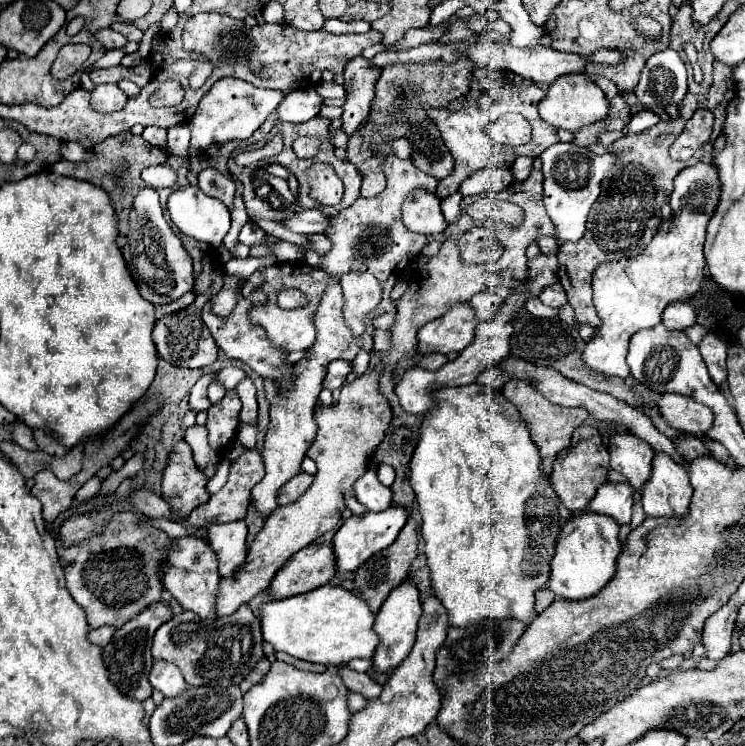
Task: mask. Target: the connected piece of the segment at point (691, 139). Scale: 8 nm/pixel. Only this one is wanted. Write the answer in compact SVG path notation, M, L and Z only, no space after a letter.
M698 109L686 123L682 135L670 148L670 157L678 161L688 161L706 141L708 141L714 122L714 115L708 109Z

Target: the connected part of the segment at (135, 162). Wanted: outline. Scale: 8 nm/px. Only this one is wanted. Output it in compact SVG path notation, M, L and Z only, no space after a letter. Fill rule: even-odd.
M130 131L122 133L122 135L114 135L110 139L104 139L100 145L94 145L90 151L88 151L88 161L86 163L78 163L72 167L72 175L78 177L78 179L84 179L84 181L90 181L98 187L102 187L110 199L112 199L112 205L114 209L118 211L118 217L120 217L120 223L118 223L118 231L122 235L128 233L128 219L130 219L130 209L132 209L132 199L134 195L144 187L144 181L140 179L140 171L144 167L150 167L150 165L156 165L156 163L172 163L174 171L178 173L178 187L188 187L190 181L188 181L188 169L190 169L190 161L188 159L180 159L180 157L174 157L174 155L168 155L166 151L146 143L142 137L136 137L132 135ZM108 167L126 167L126 179L124 179L124 185L126 189L118 189L114 183L112 183L112 175L108 175Z

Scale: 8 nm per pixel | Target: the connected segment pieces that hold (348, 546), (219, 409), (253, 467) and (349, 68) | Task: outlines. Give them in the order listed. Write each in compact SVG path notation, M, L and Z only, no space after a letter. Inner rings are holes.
M390 507L388 511L380 513L370 513L366 511L364 515L352 515L342 523L342 527L336 531L332 539L332 549L334 549L334 559L336 559L336 573L348 575L354 573L358 567L362 567L374 553L386 549L394 539L398 537L400 529L404 527L408 515L402 511L402 507Z
M232 389L232 391L226 391L224 399L218 405L212 406L210 411L208 409L208 420L206 423L208 441L218 451L226 451L226 447L234 441L236 429L238 429L238 413L240 413L240 407L242 407L240 405L240 399L238 399L236 391ZM213 415L215 422L209 423L209 416L213 422Z
M246 451L242 457L238 457L236 461L232 461L230 465L230 477L226 481L226 485L214 493L210 497L208 503L196 507L192 511L192 515L186 519L188 525L200 529L206 527L206 523L228 523L228 521L240 521L246 517L248 505L250 505L250 489L264 477L264 461L260 457L260 453L256 451Z
M354 57L350 61L346 61L346 67L344 67L344 89L346 89L346 101L342 105L342 129L346 135L354 135L356 129L366 121L368 113L370 113L370 103L374 99L374 85L376 85L376 79L380 77L380 69L374 69L372 63L364 57Z

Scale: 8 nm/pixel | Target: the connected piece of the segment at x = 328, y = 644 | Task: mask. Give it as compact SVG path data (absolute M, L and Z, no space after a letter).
M322 585L284 601L268 601L260 613L264 639L276 651L284 651L302 661L346 665L352 659L370 659L380 643L374 631L376 615L360 595L342 585Z

